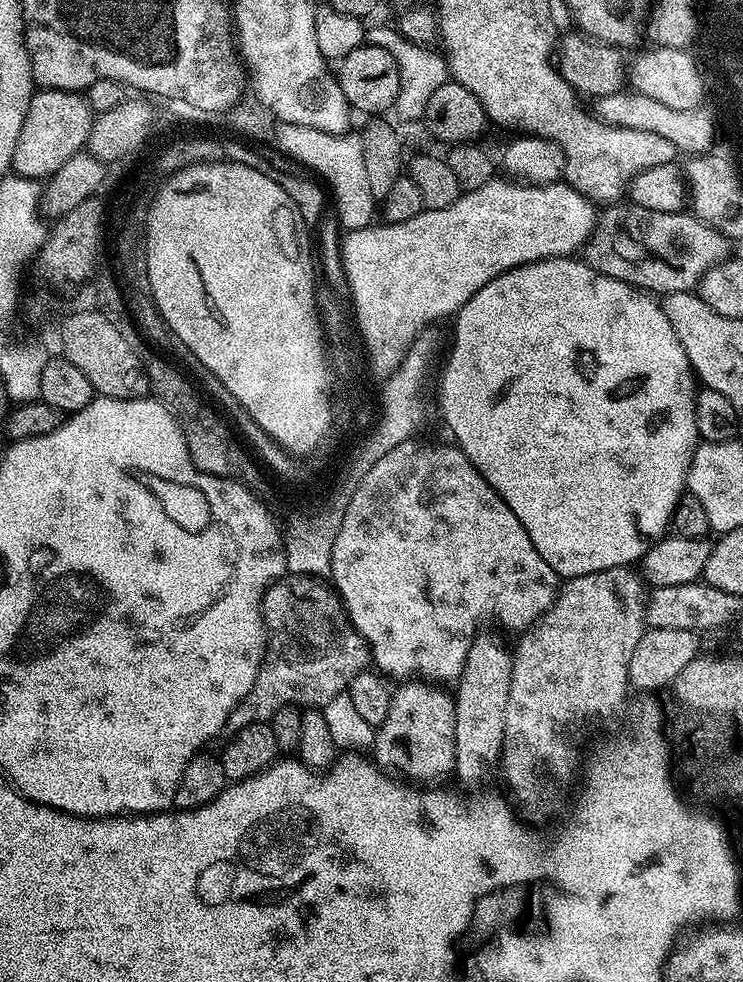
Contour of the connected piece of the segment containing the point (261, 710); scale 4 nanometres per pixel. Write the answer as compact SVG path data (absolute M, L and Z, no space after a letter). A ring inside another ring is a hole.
M285 574L271 584L271 586L264 592L264 602L262 605L262 611L264 613L264 622L266 625L266 631L268 634L268 647L264 654L264 660L260 663L260 673L258 678L254 682L254 686L250 690L250 694L246 694L246 698L242 698L242 702L234 709L230 714L230 718L226 722L224 732L228 734L235 734L241 732L248 724L267 724L273 718L274 714L278 714L278 710L289 706L299 706L304 710L320 710L323 709L325 704L328 704L335 696L347 689L348 684L359 672L365 671L370 664L370 653L368 651L368 645L364 640L354 631L352 622L348 618L348 613L344 610L344 602L340 599L339 595L327 583L324 585L323 579L315 576L299 576Z

